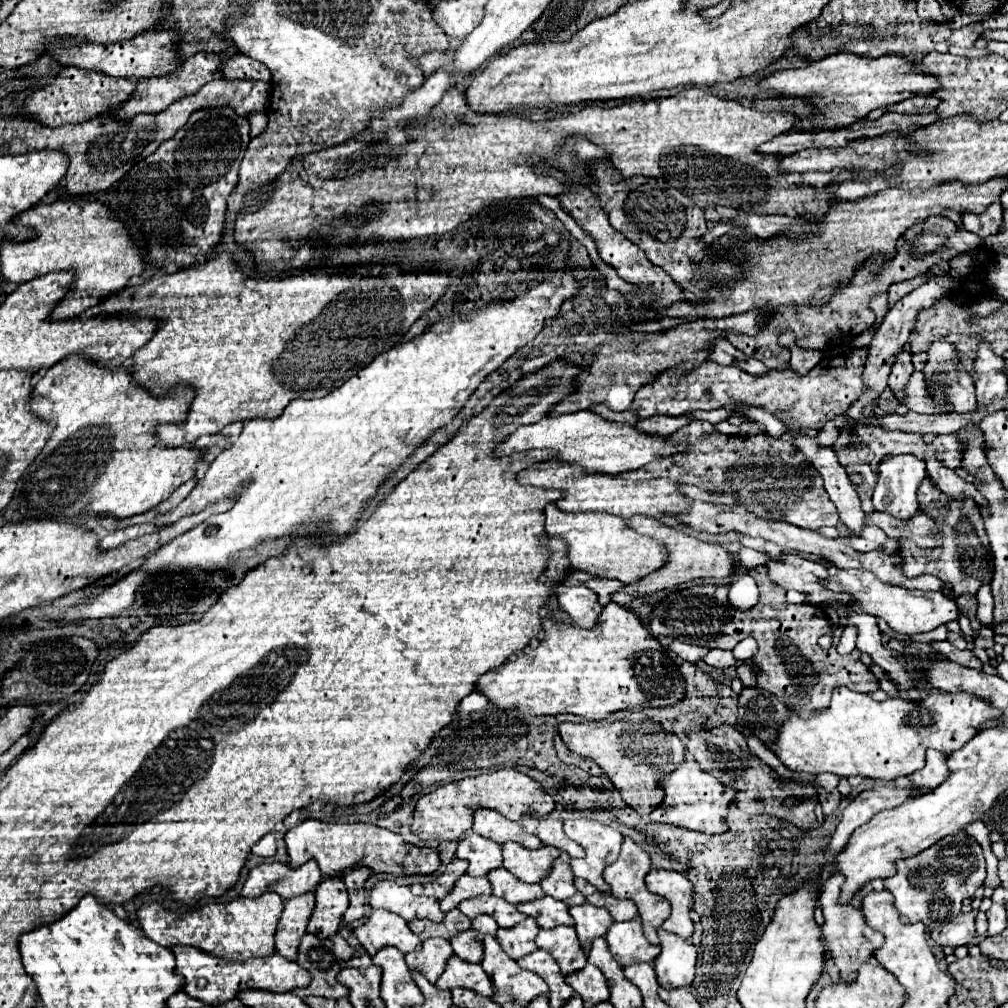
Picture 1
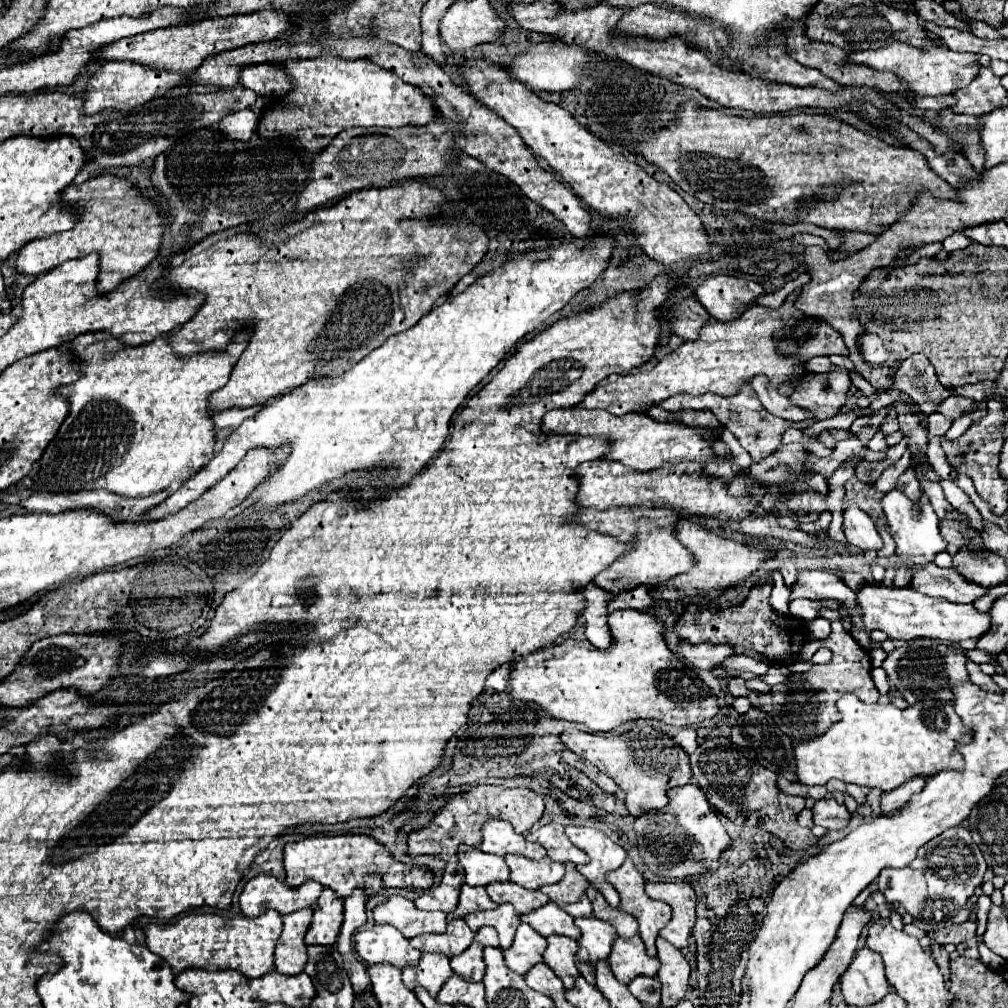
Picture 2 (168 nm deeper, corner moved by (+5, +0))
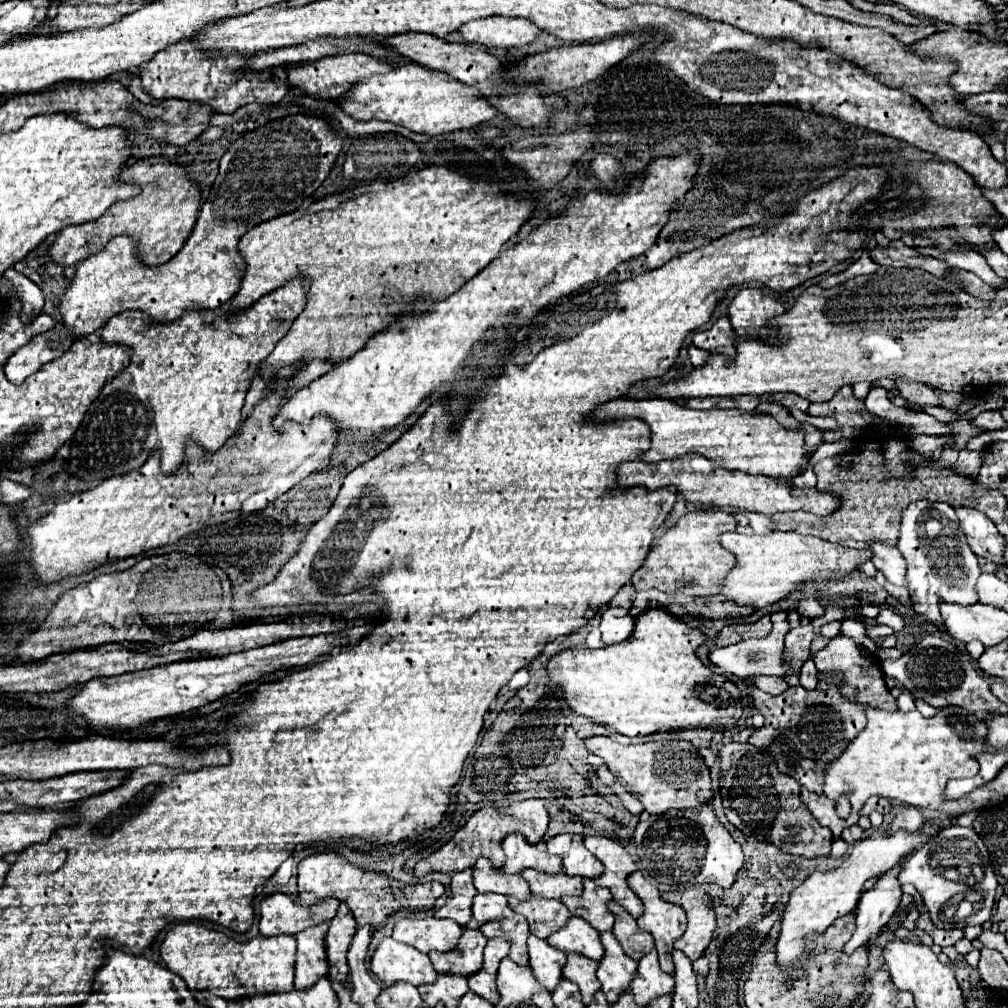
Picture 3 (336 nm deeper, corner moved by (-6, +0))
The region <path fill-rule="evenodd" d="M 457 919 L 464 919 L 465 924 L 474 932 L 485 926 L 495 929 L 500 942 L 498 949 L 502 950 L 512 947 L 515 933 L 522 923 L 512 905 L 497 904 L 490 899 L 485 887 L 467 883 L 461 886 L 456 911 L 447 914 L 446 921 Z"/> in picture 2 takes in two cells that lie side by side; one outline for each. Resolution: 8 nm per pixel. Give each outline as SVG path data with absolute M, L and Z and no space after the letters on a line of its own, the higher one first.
M464 883L461 886L459 902L456 911L447 914L446 921L464 919L466 915L483 910L493 910L498 906L490 899L485 887L475 887Z
M507 903L498 904L493 910L483 910L464 917L464 922L471 931L477 932L481 927L492 927L498 934L499 948L507 950L512 947L515 933L521 924L520 915Z

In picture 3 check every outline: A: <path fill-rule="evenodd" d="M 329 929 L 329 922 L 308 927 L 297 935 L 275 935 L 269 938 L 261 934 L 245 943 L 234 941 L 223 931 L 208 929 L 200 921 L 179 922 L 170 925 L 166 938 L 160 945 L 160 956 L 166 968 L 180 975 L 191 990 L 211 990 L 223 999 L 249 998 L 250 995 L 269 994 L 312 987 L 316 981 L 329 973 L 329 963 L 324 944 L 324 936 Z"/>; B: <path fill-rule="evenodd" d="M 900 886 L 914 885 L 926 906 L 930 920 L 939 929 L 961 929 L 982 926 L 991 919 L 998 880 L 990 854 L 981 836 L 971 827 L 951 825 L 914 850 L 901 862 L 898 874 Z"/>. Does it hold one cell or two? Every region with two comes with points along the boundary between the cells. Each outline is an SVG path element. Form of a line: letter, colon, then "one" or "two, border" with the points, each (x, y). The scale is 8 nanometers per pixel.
A: two, border (295, 936), (294, 962), (294, 987)
B: one

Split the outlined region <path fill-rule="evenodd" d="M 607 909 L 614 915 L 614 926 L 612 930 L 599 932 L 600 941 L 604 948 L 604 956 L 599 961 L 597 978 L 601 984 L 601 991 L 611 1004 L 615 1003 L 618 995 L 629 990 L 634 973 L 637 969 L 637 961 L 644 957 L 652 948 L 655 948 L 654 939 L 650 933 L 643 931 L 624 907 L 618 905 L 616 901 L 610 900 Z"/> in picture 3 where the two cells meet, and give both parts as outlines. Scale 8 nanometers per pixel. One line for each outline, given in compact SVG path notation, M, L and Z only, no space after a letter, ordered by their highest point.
M610 900L607 909L615 918L612 933L614 933L615 939L620 942L626 955L637 962L652 948L655 948L652 935L640 929L637 919L634 919L624 907L618 905L616 901Z
M612 930L599 932L599 937L604 948L604 956L599 961L597 978L607 1001L614 1004L618 995L630 989L637 962L622 950Z

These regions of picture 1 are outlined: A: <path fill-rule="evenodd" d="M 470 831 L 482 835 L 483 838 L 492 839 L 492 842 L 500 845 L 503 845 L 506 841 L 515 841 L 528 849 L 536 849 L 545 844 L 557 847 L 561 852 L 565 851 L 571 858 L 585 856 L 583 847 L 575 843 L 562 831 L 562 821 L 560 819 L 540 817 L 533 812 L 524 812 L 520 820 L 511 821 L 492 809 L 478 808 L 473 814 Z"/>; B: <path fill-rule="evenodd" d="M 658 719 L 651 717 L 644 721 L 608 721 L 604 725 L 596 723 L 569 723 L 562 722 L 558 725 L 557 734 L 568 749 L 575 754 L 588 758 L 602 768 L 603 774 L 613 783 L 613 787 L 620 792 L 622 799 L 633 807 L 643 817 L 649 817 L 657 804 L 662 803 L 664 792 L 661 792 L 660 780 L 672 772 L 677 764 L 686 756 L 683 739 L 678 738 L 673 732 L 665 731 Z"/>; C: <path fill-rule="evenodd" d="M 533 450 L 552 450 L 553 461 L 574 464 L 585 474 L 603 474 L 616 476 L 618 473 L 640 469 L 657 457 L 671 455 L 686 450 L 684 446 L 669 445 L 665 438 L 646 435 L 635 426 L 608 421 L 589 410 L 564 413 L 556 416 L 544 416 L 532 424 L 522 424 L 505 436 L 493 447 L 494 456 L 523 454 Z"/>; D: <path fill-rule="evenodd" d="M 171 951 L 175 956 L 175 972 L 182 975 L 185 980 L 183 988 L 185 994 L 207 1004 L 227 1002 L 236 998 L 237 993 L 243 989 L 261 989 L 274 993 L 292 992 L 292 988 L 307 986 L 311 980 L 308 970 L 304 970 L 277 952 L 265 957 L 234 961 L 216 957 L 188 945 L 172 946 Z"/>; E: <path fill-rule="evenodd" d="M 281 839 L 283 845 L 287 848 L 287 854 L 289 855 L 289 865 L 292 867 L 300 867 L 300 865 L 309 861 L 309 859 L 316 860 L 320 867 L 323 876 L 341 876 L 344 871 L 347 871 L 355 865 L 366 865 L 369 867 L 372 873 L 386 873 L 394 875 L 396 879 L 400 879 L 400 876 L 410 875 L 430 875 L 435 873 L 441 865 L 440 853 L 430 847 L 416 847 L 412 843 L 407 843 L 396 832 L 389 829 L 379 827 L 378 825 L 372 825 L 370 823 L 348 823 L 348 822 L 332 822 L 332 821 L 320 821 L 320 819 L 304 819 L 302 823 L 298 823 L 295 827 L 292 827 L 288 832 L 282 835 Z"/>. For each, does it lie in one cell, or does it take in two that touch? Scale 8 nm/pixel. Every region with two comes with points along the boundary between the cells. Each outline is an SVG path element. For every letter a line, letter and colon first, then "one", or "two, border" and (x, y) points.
A: two, border (519, 820), (518, 822), (528, 832), (543, 843)
B: one
C: one
D: one
E: one

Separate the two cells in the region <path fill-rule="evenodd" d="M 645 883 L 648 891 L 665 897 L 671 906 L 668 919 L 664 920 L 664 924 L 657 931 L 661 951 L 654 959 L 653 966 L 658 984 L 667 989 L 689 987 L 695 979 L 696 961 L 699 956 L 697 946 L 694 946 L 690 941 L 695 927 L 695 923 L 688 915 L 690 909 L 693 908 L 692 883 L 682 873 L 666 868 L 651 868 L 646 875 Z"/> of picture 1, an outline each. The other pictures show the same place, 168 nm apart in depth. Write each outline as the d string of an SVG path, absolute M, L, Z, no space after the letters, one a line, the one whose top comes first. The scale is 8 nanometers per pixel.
M651 868L645 878L648 891L670 902L671 913L662 925L666 931L689 939L694 933L693 920L688 912L693 908L693 886L688 878L678 871L666 868Z
M659 927L660 953L654 959L653 966L659 986L667 989L689 987L695 979L698 948L689 939Z

